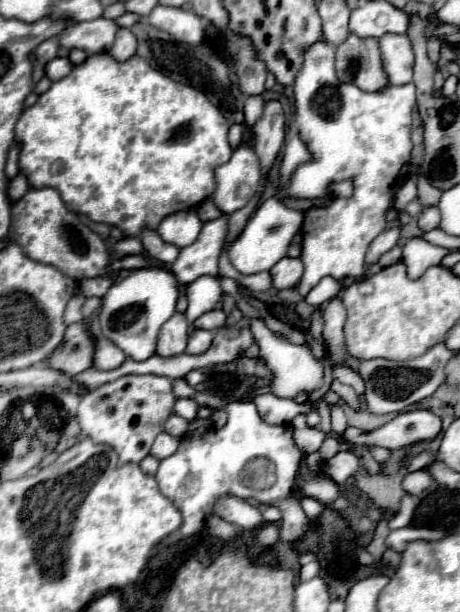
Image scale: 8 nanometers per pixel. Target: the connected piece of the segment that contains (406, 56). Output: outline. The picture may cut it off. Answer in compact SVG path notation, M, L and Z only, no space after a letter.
M386 34L380 38L382 64L388 74L390 84L408 84L412 82L414 52L410 38L406 34Z

